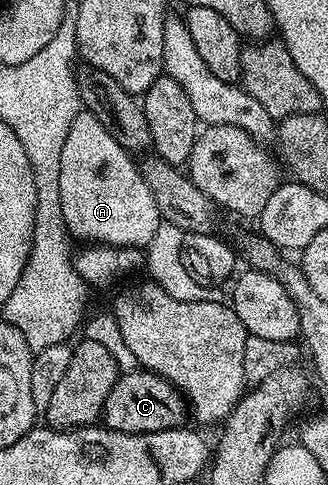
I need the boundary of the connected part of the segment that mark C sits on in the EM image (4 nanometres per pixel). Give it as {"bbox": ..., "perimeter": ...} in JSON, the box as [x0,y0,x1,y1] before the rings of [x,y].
{"bbox":[103,368,186,434],"perimeter":[[[135,368],[129,372],[121,373],[116,379],[114,388],[110,388],[110,396],[106,398],[103,425],[109,430],[126,432],[127,434],[149,434],[174,430],[185,425],[186,399],[172,383],[154,374],[150,370]]]}

